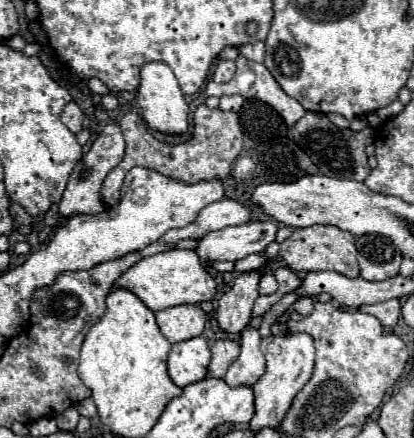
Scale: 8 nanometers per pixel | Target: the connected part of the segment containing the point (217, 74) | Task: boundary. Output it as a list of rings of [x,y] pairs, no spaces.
[[[220,61],[214,69],[214,75],[212,79],[218,81],[218,83],[228,83],[236,73],[236,63],[234,61]]]

